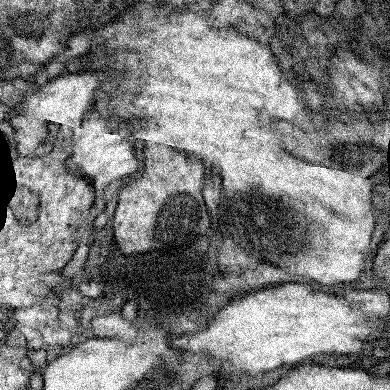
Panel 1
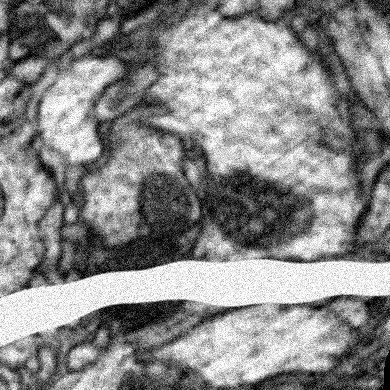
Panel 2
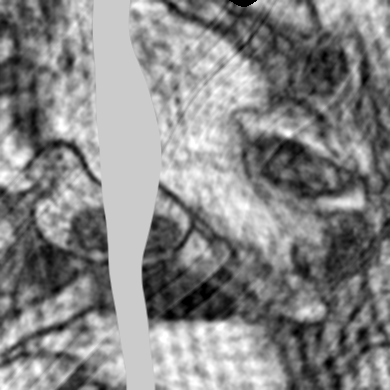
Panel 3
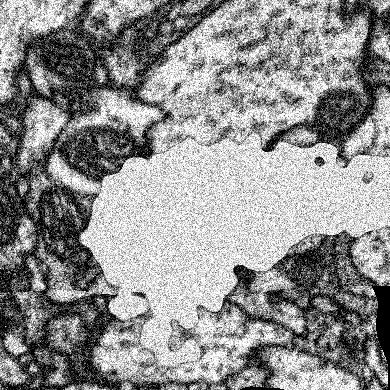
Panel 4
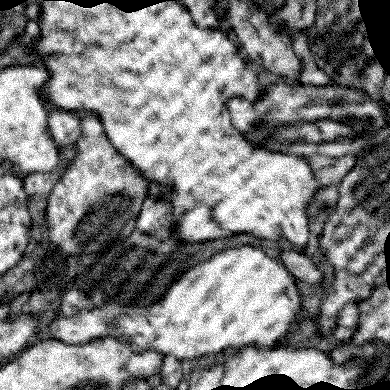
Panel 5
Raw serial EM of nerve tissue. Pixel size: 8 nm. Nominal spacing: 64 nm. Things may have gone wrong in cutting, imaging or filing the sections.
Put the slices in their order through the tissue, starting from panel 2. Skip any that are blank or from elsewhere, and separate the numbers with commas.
2, 1, 5, 3, 4

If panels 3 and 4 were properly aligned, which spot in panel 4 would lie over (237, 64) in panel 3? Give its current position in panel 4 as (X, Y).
(179, 50)

